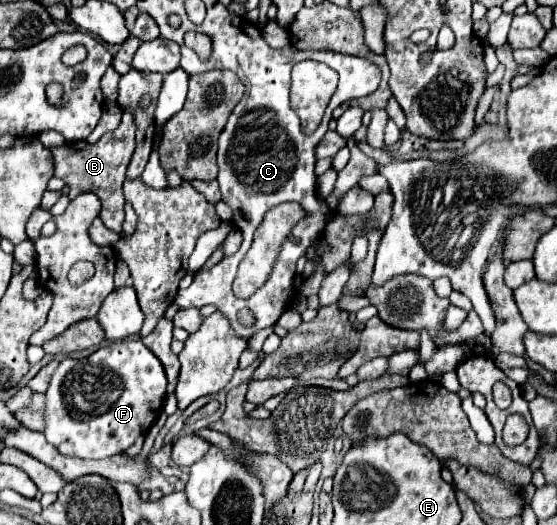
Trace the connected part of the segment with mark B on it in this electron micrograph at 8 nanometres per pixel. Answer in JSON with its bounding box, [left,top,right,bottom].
[51,110,135,232]

